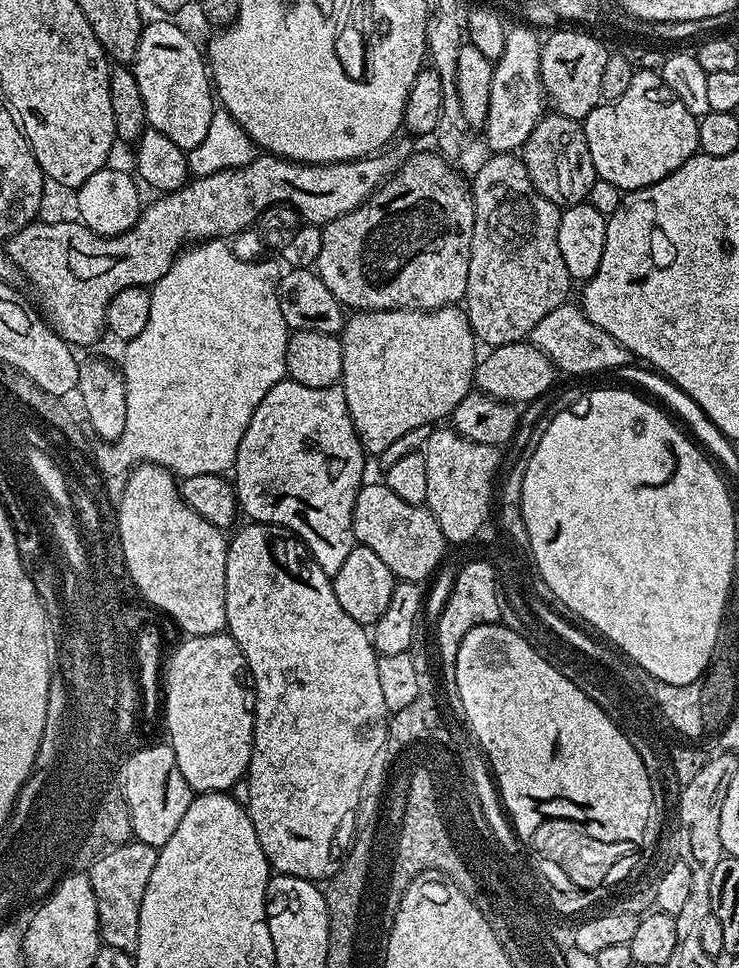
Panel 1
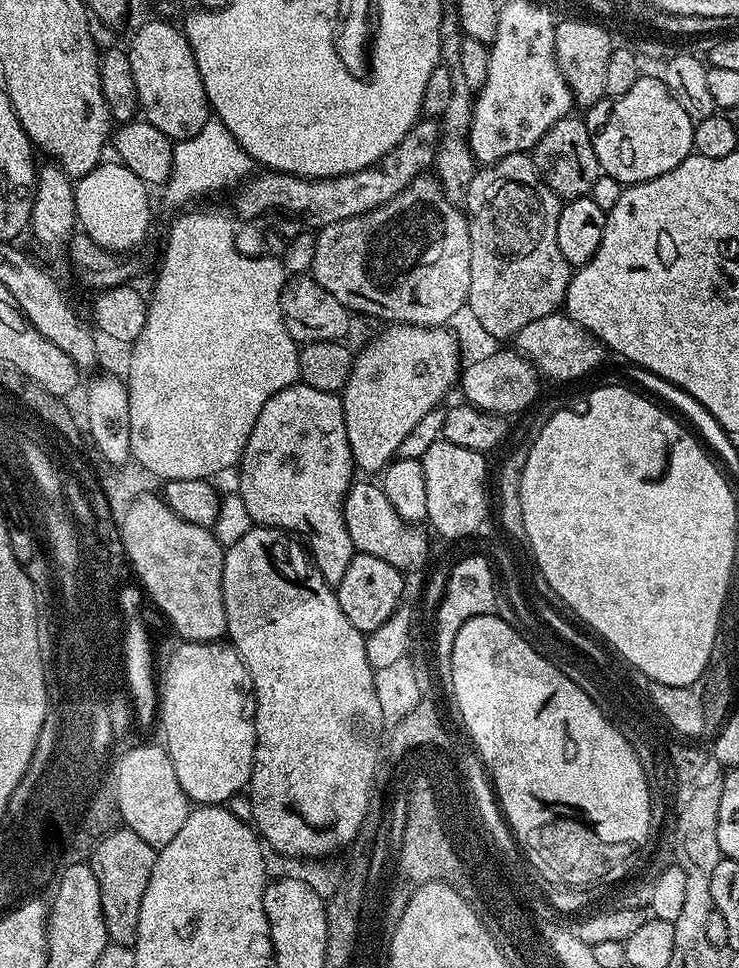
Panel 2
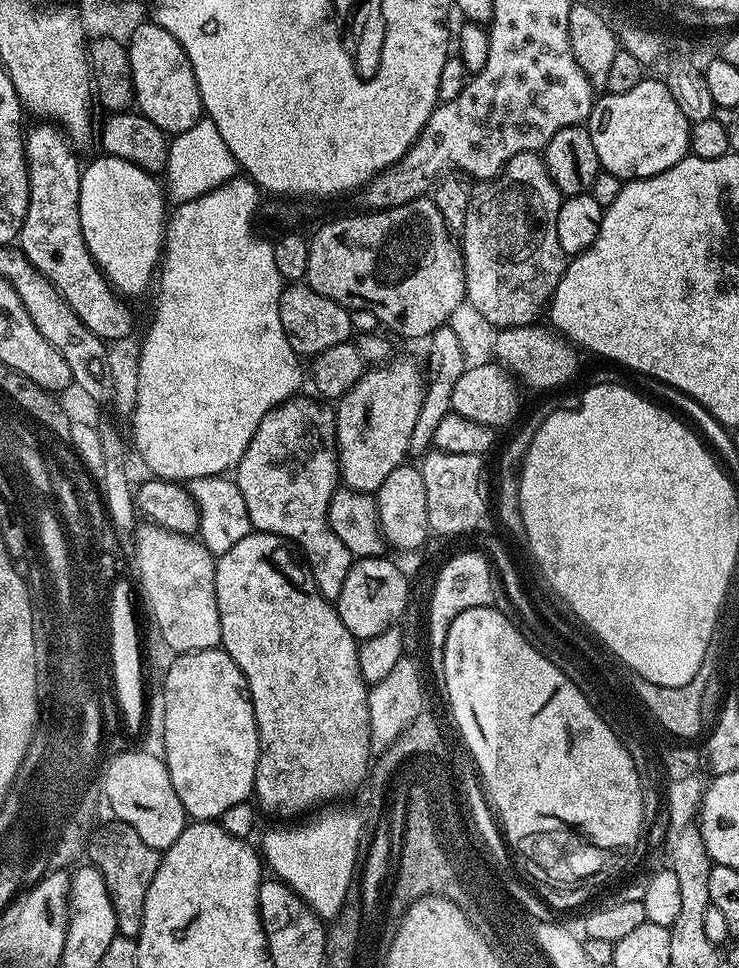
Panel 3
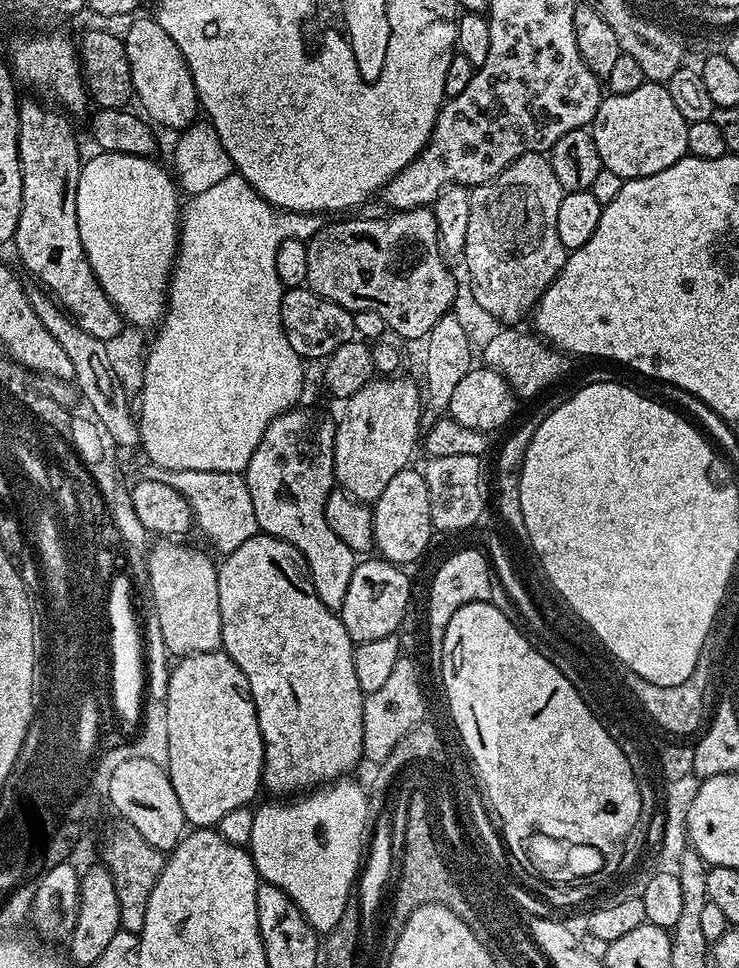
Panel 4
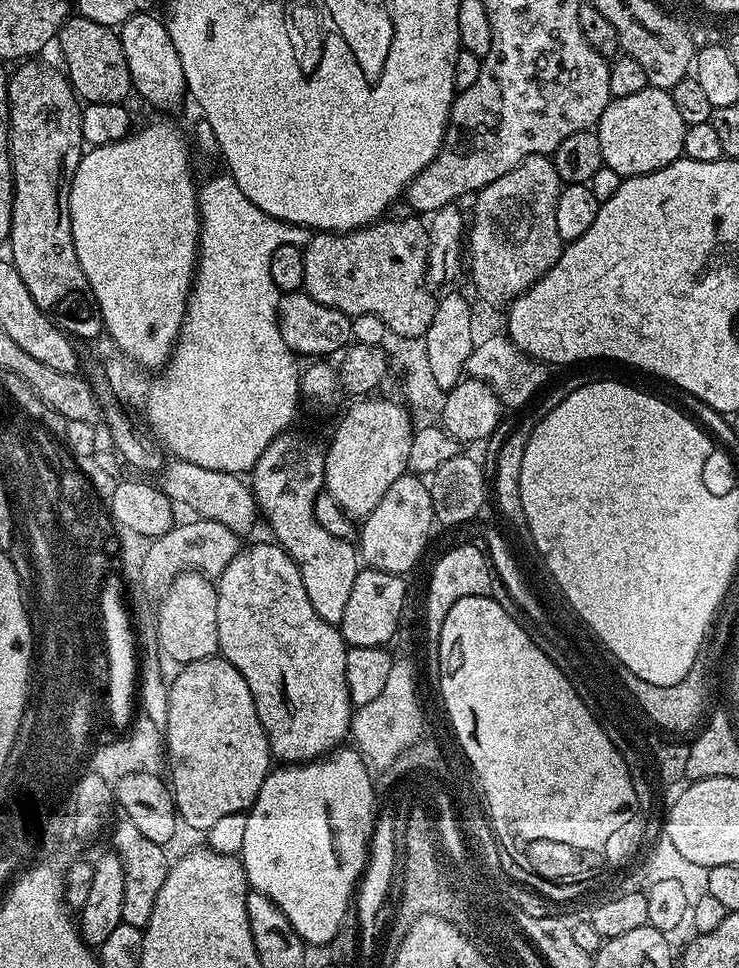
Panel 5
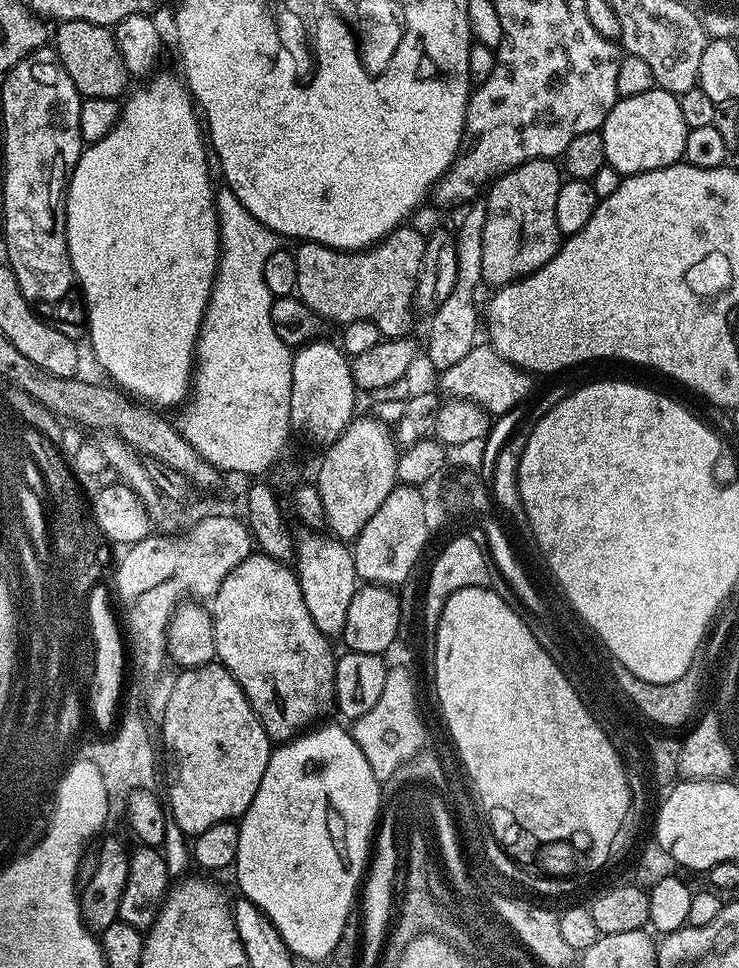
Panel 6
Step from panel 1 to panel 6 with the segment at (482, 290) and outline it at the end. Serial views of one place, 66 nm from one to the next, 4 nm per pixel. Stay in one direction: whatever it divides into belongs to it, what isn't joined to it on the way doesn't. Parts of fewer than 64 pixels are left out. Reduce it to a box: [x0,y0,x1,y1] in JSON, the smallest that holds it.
[481,159,562,285]

